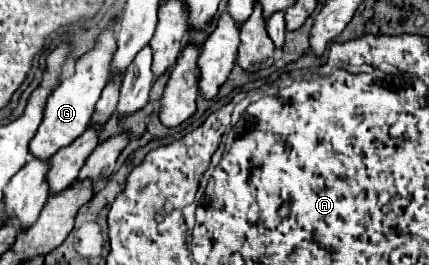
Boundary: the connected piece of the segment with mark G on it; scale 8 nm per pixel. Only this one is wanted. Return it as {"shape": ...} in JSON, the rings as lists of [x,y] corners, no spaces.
{"shape":[[[112,21],[108,25],[108,29],[100,35],[96,47],[76,61],[74,75],[60,81],[60,85],[48,97],[46,107],[44,107],[44,119],[42,119],[36,135],[28,143],[32,157],[36,157],[40,161],[48,161],[58,149],[70,145],[76,137],[80,137],[84,133],[84,129],[88,129],[88,119],[94,111],[96,101],[100,99],[100,91],[108,83],[108,63],[112,61],[112,51],[116,49],[116,29],[118,29],[118,21]]]}

